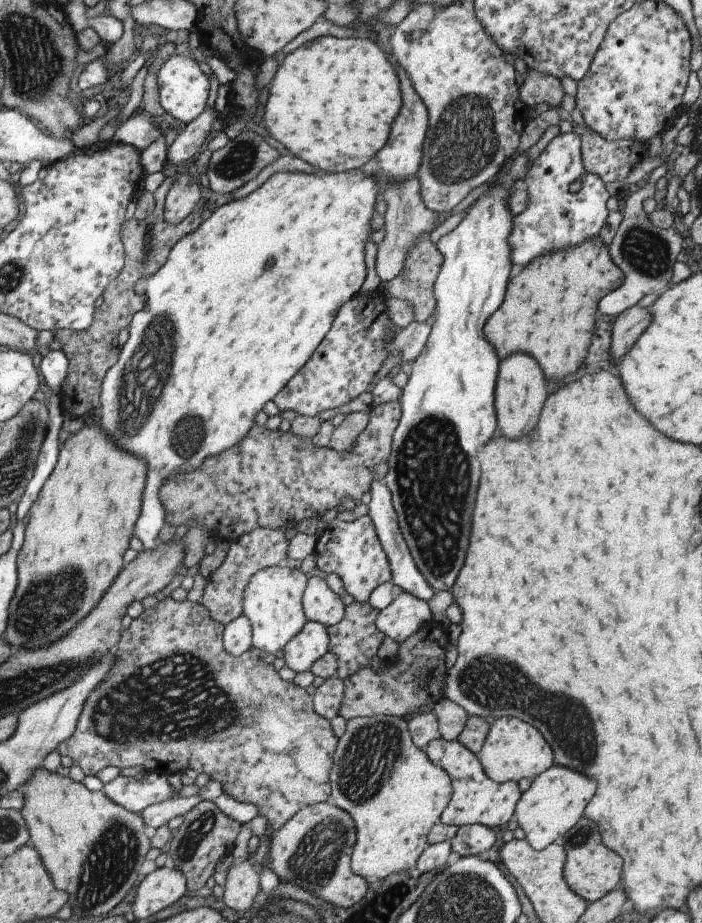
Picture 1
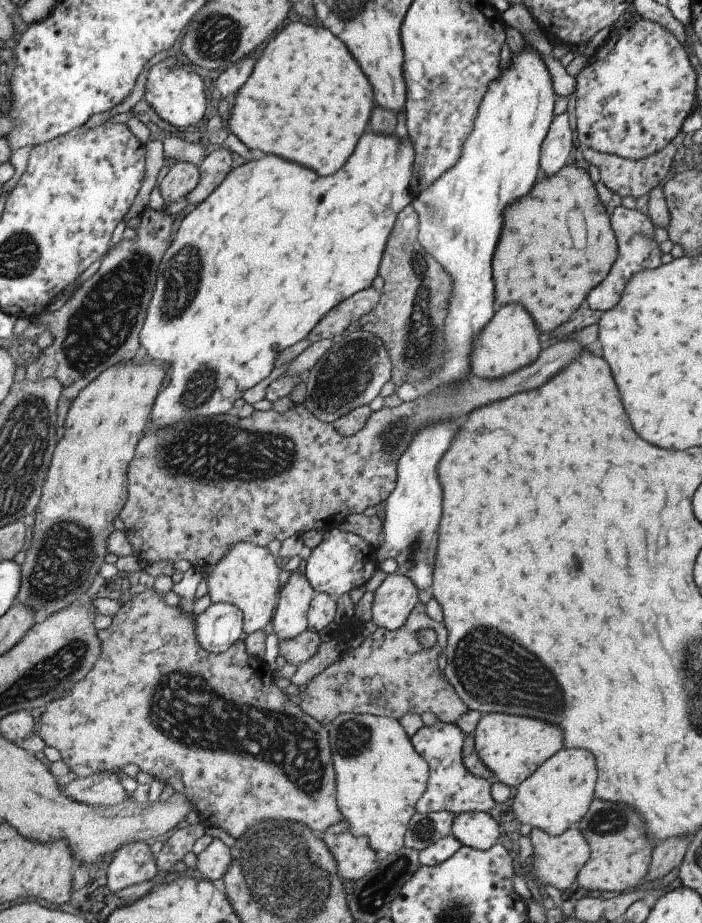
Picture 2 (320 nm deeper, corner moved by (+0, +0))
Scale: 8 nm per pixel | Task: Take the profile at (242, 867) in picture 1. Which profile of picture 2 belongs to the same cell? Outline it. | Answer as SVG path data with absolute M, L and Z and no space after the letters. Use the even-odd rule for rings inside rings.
M211 839L210 843L196 854L195 869L201 876L210 881L222 878L232 859L233 851L219 839Z

